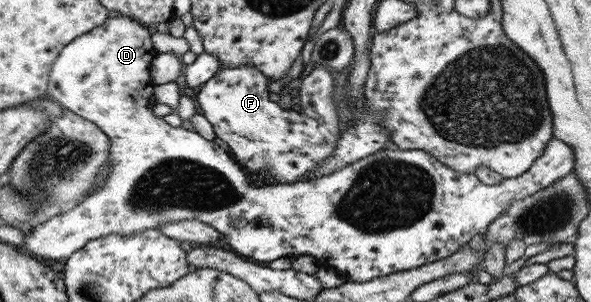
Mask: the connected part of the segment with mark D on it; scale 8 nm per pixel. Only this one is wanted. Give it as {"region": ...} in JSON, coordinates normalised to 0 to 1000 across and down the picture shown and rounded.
{"region":[[[218,56],[181,60],[171,83],[112,142],[93,185],[81,248],[78,321],[157,404],[181,450],[190,553],[178,609],[161,642],[147,649],[129,685],[68,745],[56,745],[39,781],[39,811],[27,818],[36,838],[81,868],[110,864],[152,791],[188,772],[225,775],[266,758],[271,738],[330,725],[369,762],[381,815],[411,854],[457,868],[489,841],[528,844],[540,881],[563,891],[591,934],[613,937],[766,844],[797,785],[817,781],[824,745],[868,672],[932,616],[970,563],[964,490],[936,460],[892,566],[871,589],[853,589],[843,613],[819,613],[800,576],[773,576],[719,500],[660,487],[528,599],[426,619],[404,540],[371,480],[347,467],[330,434],[291,421],[259,377],[261,275],[252,248],[252,212],[267,175],[259,162],[255,106],[257,96]]]}

